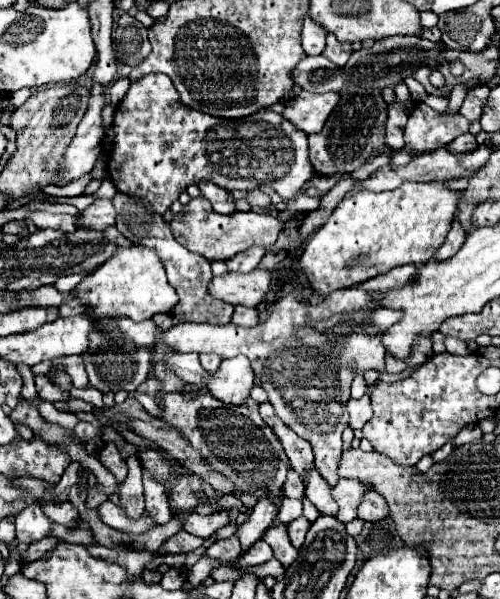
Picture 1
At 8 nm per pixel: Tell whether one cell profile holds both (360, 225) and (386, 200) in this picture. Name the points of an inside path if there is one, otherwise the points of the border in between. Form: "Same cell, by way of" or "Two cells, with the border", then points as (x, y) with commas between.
Same cell, by way of (374, 213)

